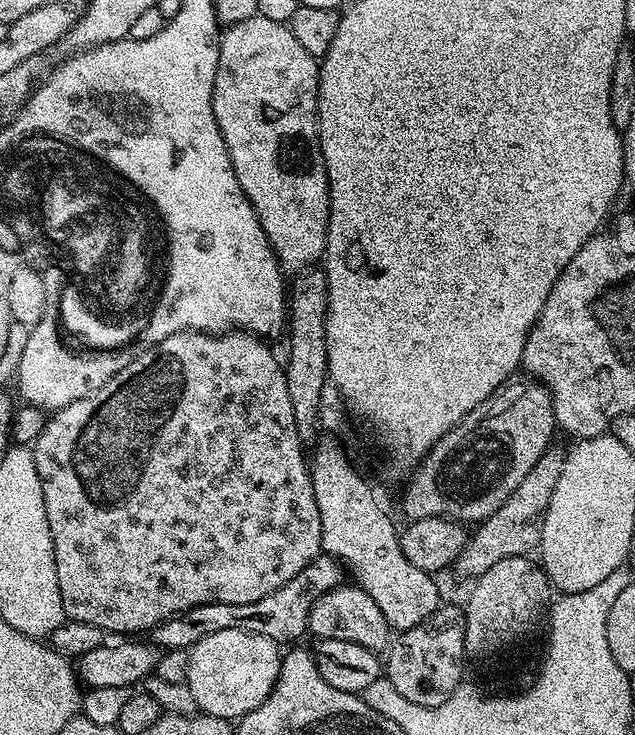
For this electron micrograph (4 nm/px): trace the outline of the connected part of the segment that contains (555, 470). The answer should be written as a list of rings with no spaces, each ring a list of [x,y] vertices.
[[[556,446],[546,449],[542,458],[538,458],[534,464],[534,470],[530,470],[530,474],[526,474],[526,478],[522,478],[522,482],[514,489],[514,494],[510,494],[503,506],[494,510],[494,514],[490,514],[490,518],[486,518],[471,533],[468,545],[455,562],[454,572],[460,576],[477,578],[504,558],[528,556],[539,549],[544,515],[550,506],[550,498],[554,498],[554,486],[558,486],[558,478],[562,478],[564,458],[565,453],[559,452]]]

